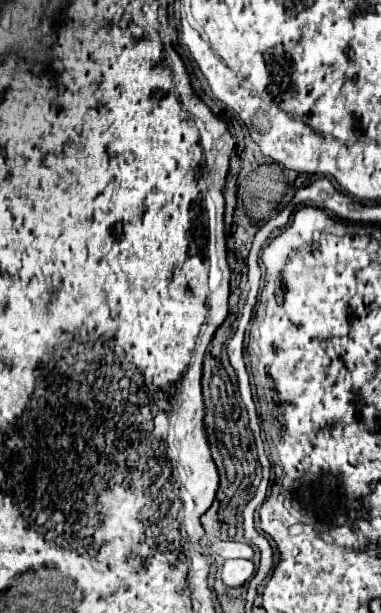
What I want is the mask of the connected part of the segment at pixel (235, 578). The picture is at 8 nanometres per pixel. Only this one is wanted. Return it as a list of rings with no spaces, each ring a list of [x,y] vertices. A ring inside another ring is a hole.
[[[224,560],[222,566],[222,580],[226,586],[242,586],[254,576],[254,562],[252,560]]]

